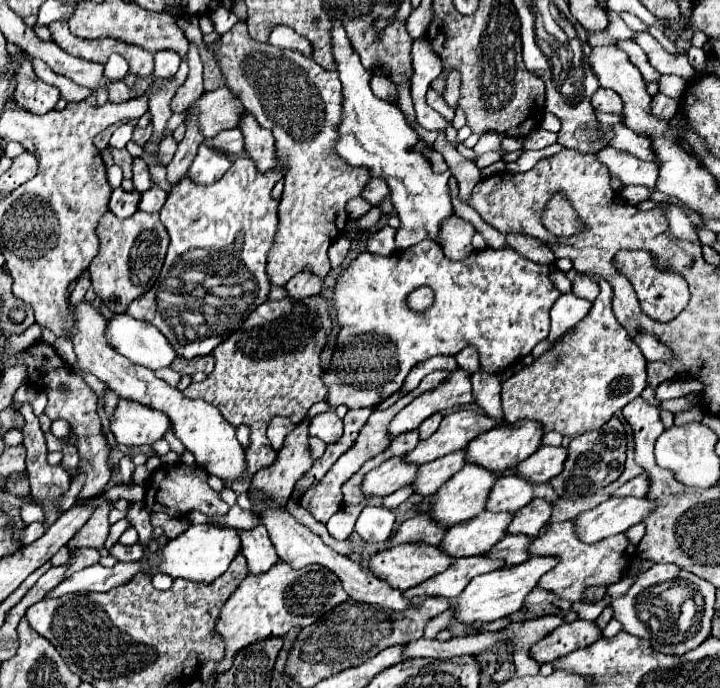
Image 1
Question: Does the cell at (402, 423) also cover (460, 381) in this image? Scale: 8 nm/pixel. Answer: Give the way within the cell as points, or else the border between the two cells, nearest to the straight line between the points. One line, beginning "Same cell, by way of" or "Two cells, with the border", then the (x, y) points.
Same cell, by way of (432, 405)

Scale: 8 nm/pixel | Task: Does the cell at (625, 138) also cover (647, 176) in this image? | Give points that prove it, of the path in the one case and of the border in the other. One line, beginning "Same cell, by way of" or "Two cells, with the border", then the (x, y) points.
Two cells, with the border (611, 145), (616, 150), (619, 150), (620, 152), (627, 152), (628, 154), (635, 156), (637, 159), (646, 162), (657, 163)

